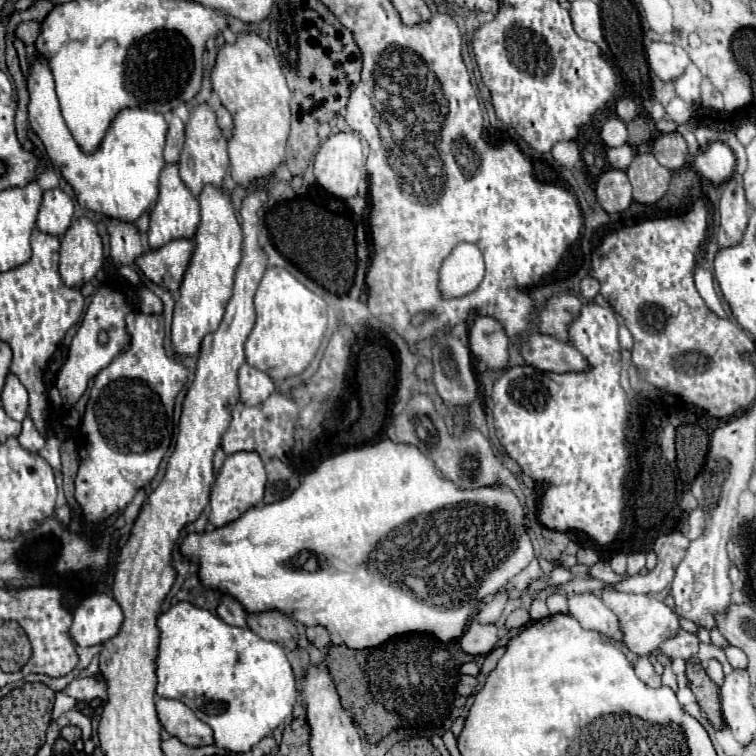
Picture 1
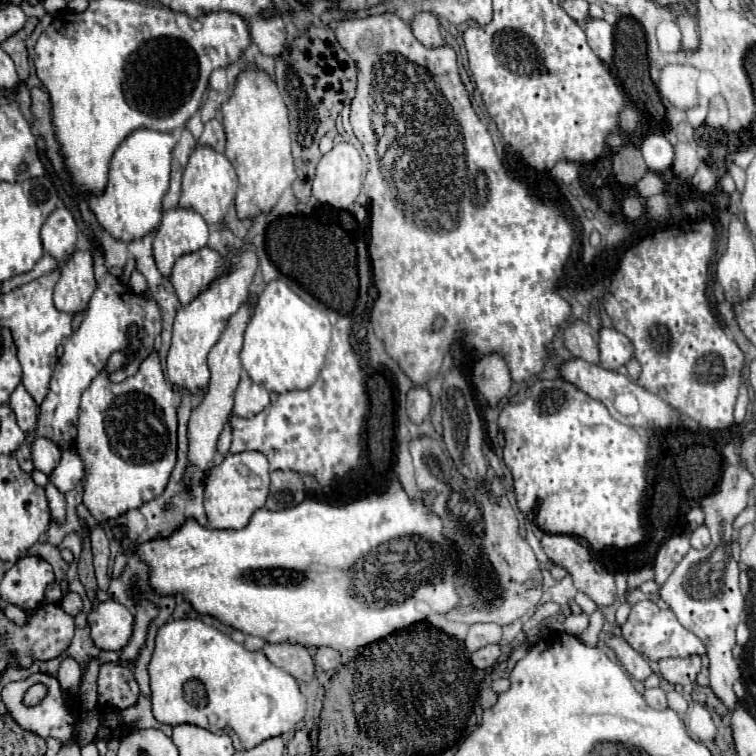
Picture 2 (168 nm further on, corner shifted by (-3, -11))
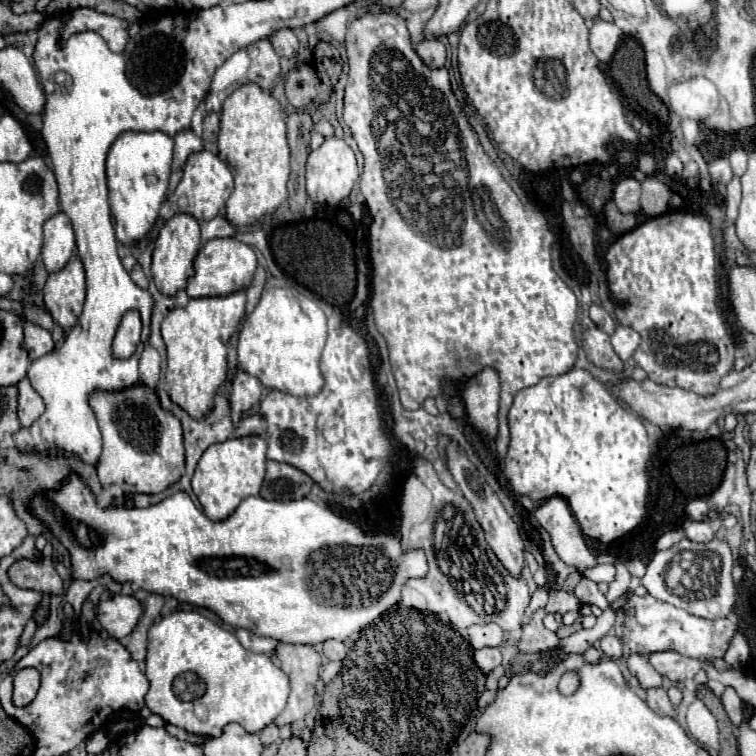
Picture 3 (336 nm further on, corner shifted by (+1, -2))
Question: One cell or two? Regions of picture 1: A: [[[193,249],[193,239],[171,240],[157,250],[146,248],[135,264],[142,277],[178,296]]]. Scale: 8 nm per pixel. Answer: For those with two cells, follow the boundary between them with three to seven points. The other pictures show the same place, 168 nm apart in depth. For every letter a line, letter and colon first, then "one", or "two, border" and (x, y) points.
A: one

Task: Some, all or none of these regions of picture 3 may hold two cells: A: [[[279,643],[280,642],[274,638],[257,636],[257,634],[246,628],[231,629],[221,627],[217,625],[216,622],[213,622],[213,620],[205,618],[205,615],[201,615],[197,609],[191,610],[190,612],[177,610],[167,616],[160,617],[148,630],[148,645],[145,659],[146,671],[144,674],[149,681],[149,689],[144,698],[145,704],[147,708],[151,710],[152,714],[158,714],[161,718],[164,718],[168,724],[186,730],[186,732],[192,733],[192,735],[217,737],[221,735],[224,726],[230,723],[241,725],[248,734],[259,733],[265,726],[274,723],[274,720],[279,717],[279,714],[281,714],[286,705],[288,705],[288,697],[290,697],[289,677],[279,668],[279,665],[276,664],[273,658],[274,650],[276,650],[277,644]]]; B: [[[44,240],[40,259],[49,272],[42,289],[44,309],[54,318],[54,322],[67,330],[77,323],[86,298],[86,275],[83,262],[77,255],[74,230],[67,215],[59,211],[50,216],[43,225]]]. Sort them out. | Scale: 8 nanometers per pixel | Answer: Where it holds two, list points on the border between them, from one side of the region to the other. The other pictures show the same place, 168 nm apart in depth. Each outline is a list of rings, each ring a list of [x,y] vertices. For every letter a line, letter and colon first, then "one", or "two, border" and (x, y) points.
A: two, border (233, 629), (236, 638), (245, 648), (253, 652), (264, 653), (272, 658)
B: two, border (76, 254), (63, 267), (49, 273)

